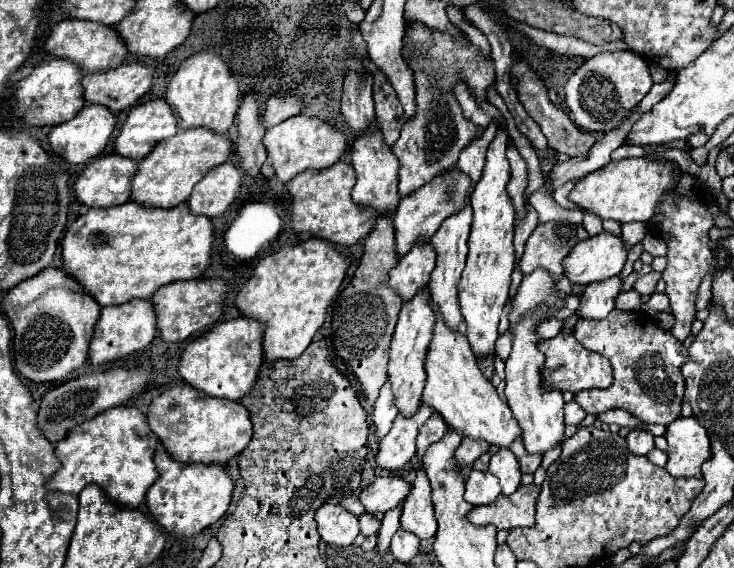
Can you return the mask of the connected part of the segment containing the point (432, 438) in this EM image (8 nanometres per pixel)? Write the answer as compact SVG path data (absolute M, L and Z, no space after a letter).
M432 415L424 425L422 425L422 429L420 429L420 433L418 433L418 451L416 451L416 455L418 455L418 461L420 461L420 469L425 472L424 465L422 465L422 457L424 457L424 451L432 445L432 443L436 443L436 441L440 441L446 433L448 433L448 425L444 423L444 419L440 417L440 415Z

